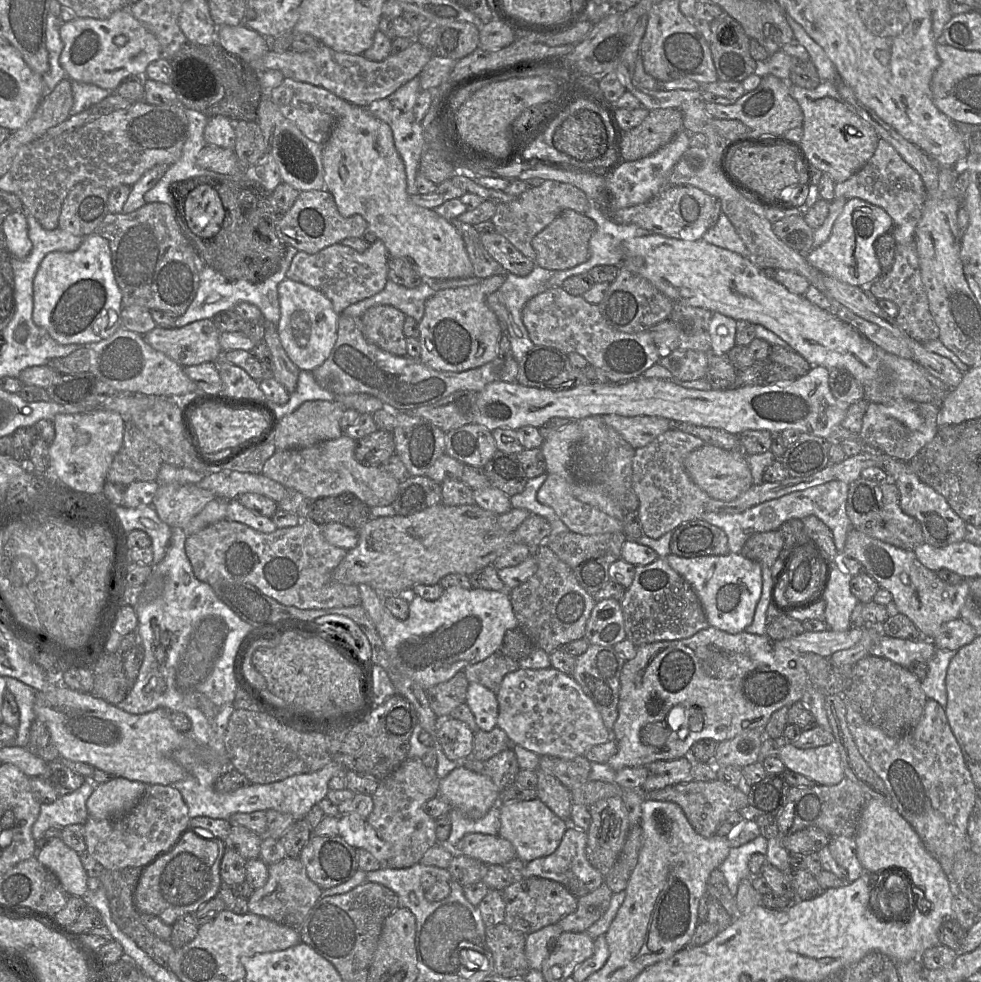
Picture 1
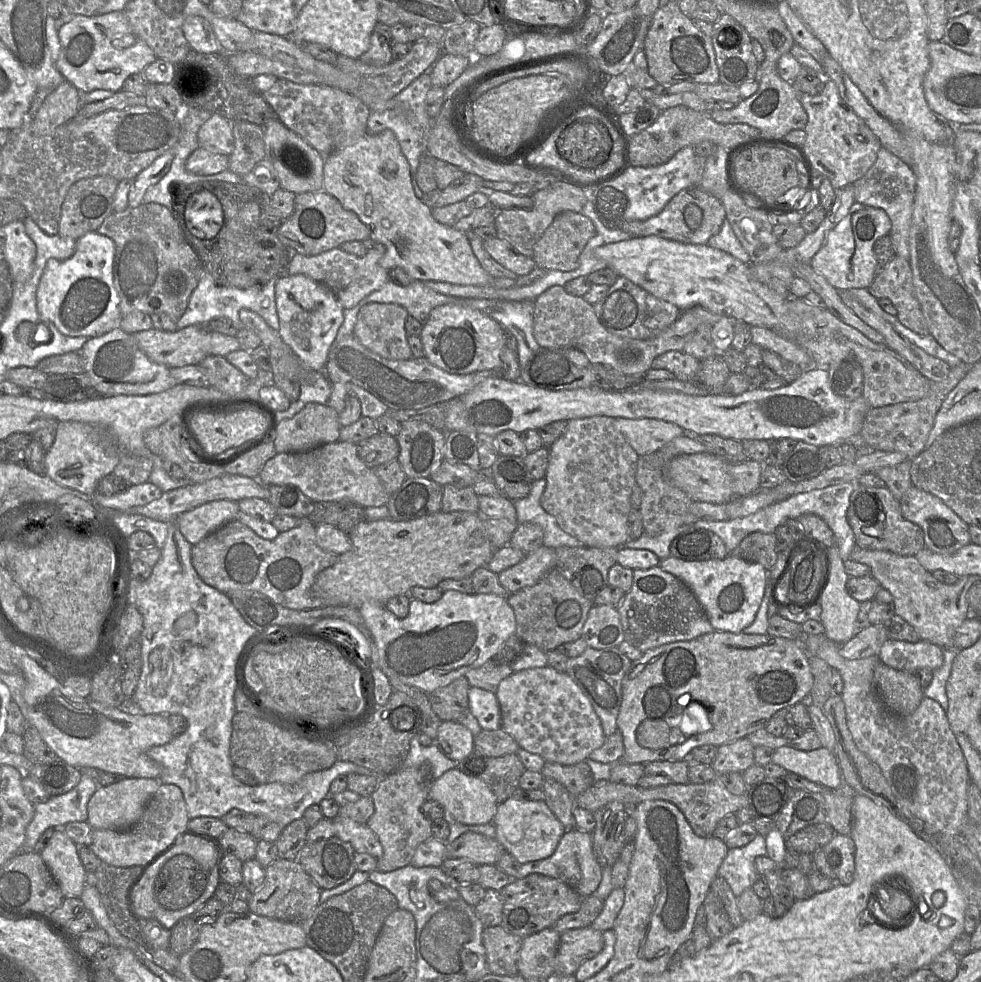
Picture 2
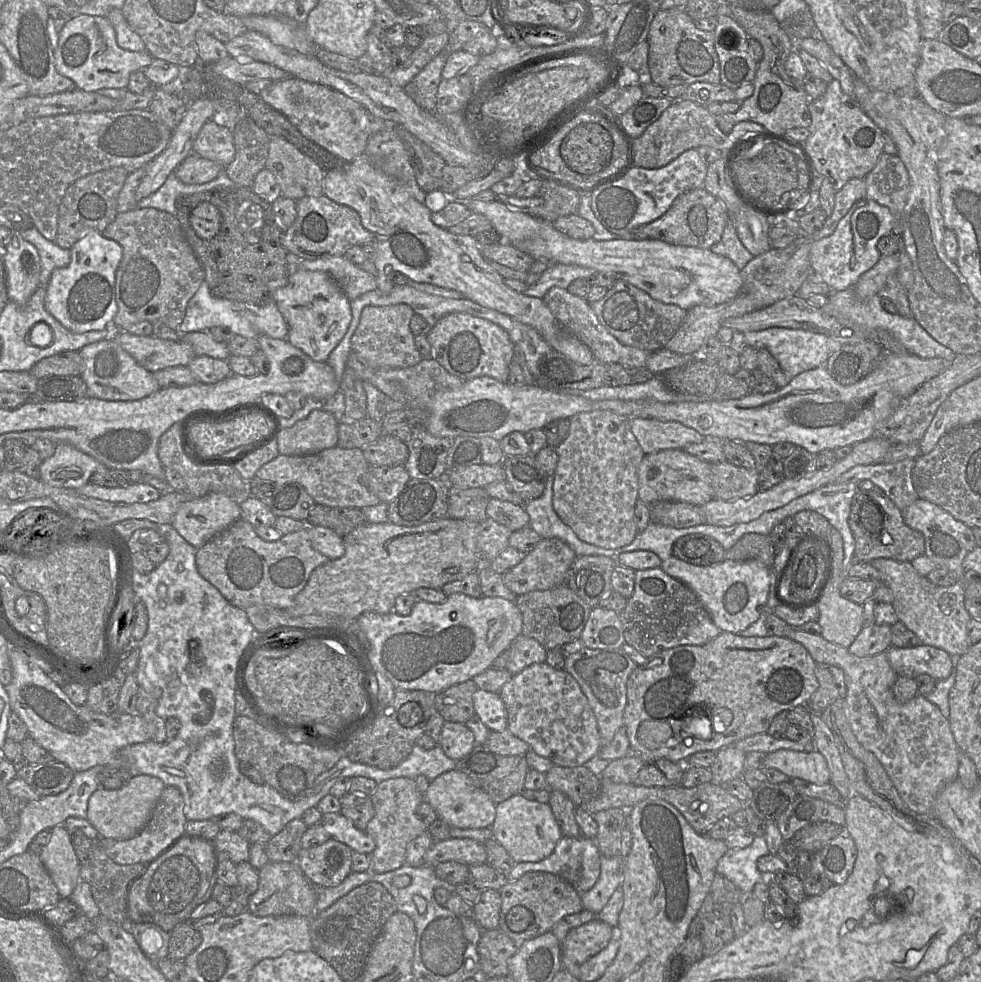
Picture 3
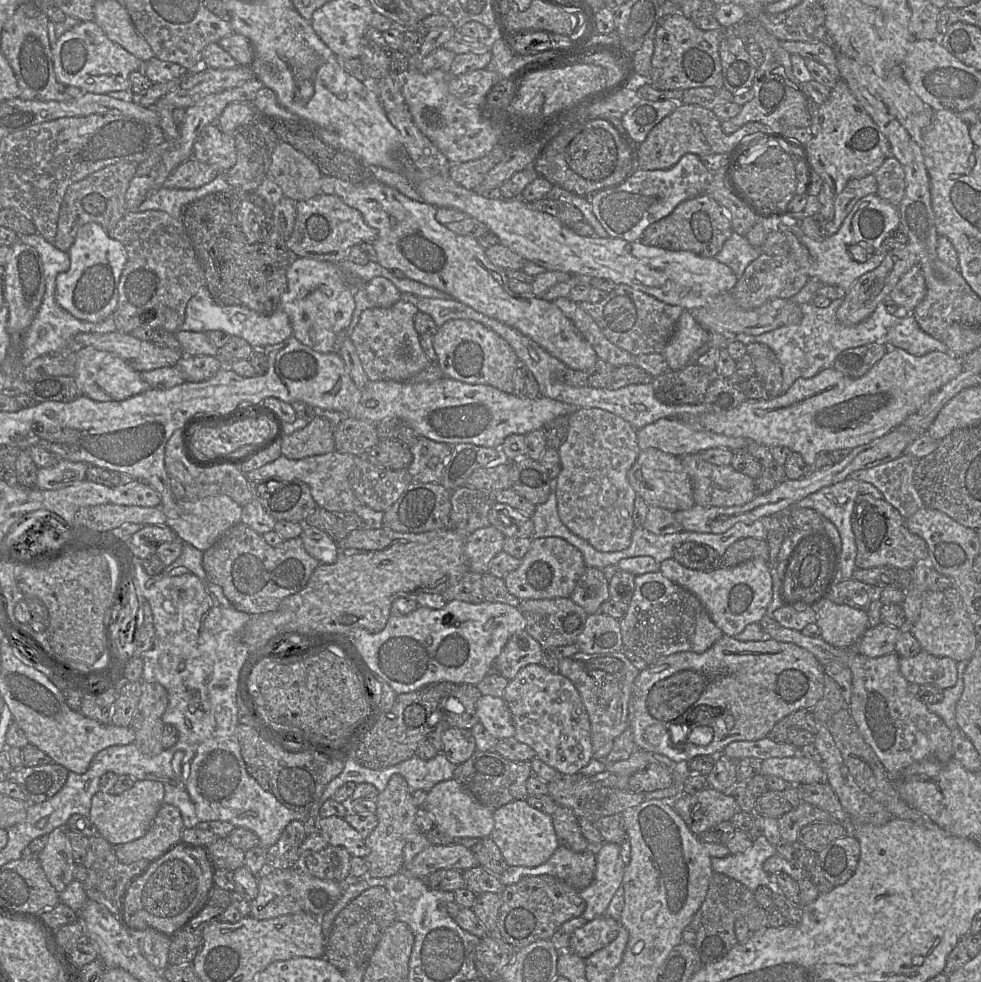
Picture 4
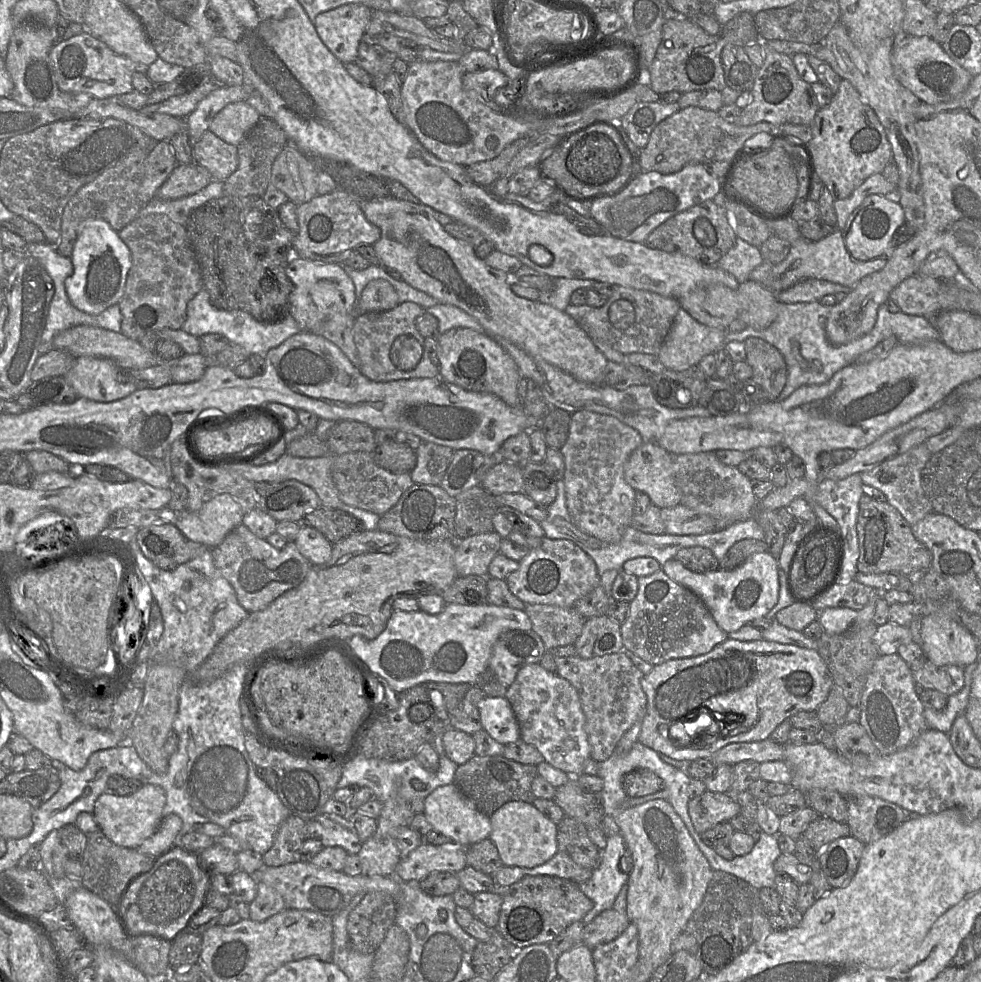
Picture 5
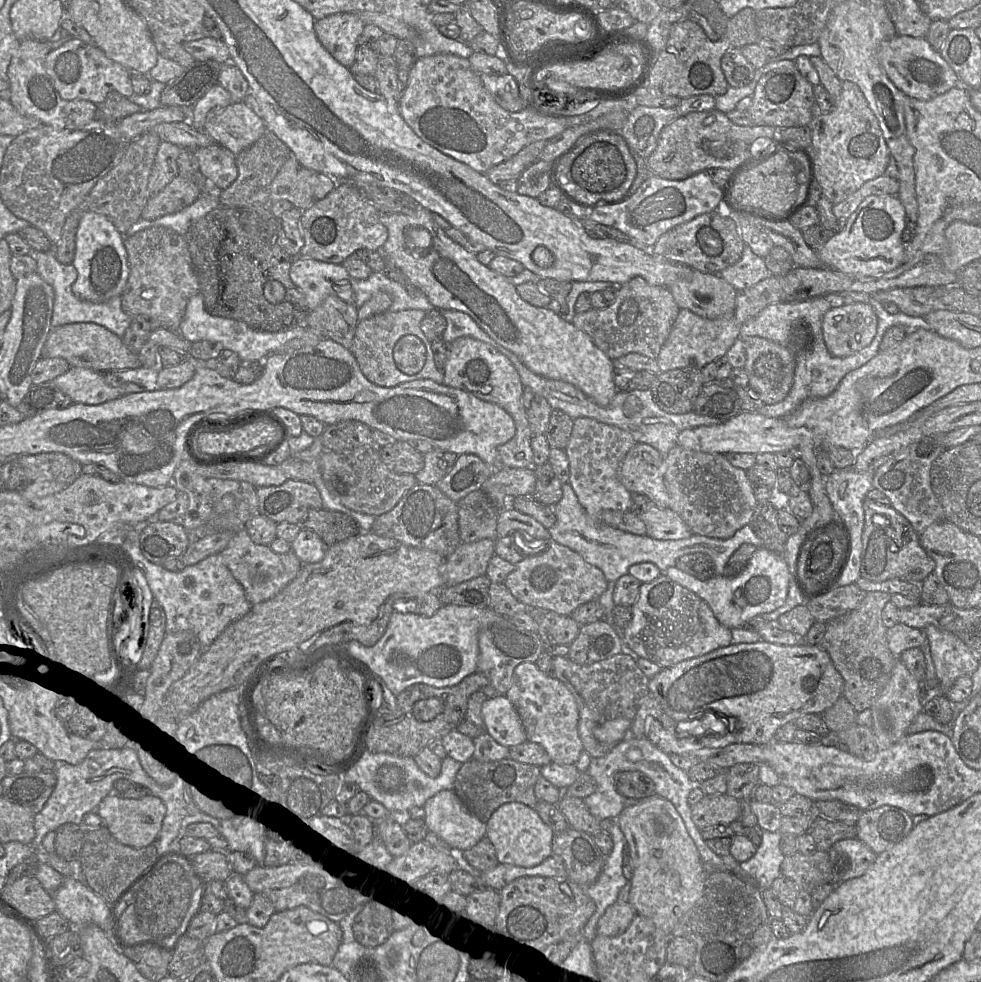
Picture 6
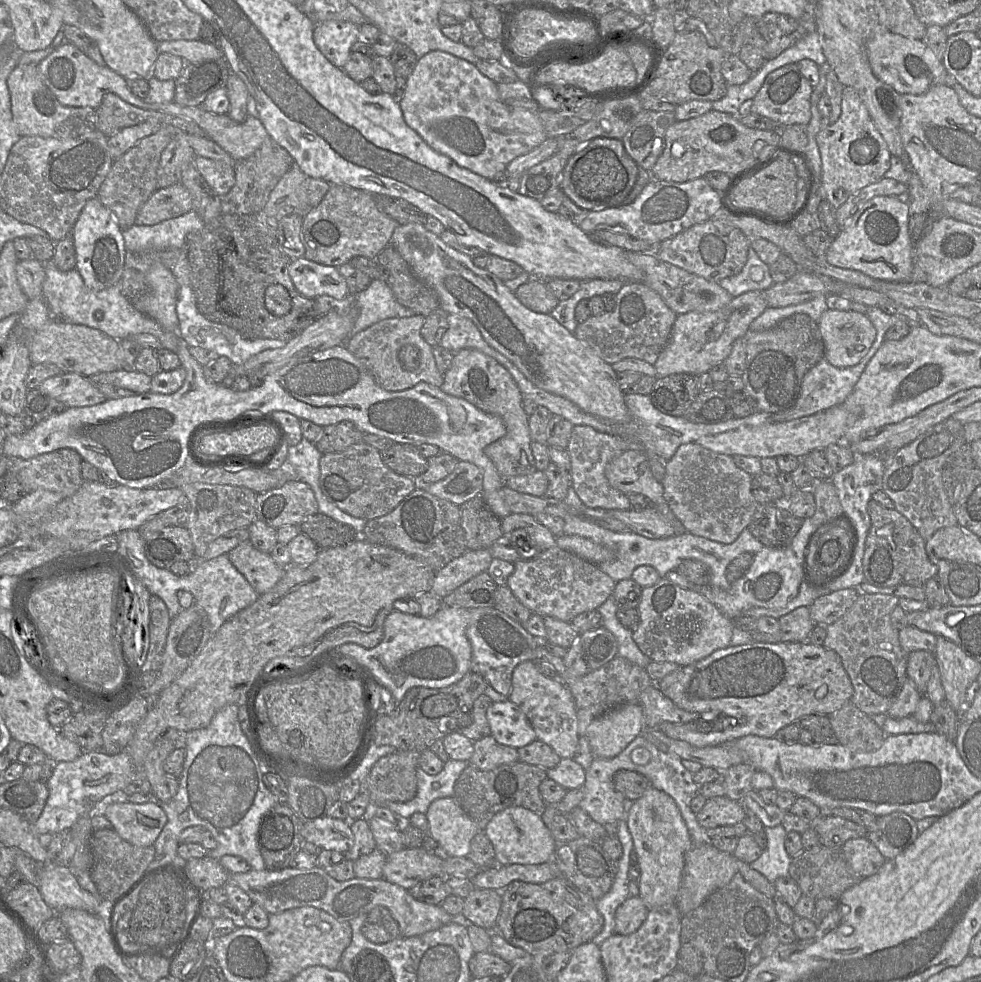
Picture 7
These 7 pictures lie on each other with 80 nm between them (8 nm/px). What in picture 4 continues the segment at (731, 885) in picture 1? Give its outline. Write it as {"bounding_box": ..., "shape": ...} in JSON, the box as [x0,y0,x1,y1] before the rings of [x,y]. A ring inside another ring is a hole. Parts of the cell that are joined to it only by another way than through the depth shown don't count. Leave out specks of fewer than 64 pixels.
{"bounding_box":[712,835,776,892],"shape":[[[761,835],[751,848],[743,853],[712,858],[712,869],[714,873],[729,876],[754,892],[759,886],[774,884],[773,876],[763,869],[763,864],[775,854],[776,846]]]}

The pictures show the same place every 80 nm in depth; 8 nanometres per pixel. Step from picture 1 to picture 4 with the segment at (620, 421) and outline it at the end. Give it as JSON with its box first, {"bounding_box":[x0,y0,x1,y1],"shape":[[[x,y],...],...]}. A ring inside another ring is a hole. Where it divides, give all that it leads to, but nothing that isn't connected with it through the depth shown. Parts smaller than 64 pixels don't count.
{"bounding_box":[637,418,750,457],"shape":[[[661,418],[637,430],[637,442],[641,450],[657,448],[681,457],[710,448],[727,448],[732,451],[746,449],[750,441],[743,437],[697,430],[679,418]]]}

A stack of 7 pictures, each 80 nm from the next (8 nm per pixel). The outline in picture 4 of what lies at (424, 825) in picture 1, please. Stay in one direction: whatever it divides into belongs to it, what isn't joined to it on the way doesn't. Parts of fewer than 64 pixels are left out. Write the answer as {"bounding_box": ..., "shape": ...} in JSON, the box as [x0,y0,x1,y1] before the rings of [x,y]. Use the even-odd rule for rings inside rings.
{"bounding_box":[365,774,418,879],"shape":[[[399,774],[390,777],[387,787],[379,792],[375,801],[378,824],[365,838],[368,848],[365,859],[368,864],[368,876],[373,879],[383,879],[400,872],[404,867],[403,849],[406,839],[418,831],[415,825],[418,807],[413,801],[413,792],[410,791],[405,778]]]}

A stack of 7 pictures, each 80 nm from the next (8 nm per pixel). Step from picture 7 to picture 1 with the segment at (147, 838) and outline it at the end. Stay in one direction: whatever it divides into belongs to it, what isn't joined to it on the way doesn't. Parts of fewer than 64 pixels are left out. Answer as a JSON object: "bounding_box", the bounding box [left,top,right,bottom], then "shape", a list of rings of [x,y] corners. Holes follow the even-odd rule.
{"bounding_box":[87,777,147,820],"shape":[[[112,777],[97,785],[87,800],[89,817],[102,820],[125,815],[140,801],[147,786],[124,777]]]}

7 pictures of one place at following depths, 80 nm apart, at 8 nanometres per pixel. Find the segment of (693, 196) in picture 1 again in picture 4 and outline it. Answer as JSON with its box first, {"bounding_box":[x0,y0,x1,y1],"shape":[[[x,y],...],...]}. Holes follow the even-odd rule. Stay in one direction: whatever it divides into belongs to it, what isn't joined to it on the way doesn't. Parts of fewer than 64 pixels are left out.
{"bounding_box":[640,193,734,258],"shape":[[[707,193],[679,203],[666,217],[650,224],[642,233],[640,242],[667,250],[690,251],[712,258],[721,251],[734,232],[725,208]]]}

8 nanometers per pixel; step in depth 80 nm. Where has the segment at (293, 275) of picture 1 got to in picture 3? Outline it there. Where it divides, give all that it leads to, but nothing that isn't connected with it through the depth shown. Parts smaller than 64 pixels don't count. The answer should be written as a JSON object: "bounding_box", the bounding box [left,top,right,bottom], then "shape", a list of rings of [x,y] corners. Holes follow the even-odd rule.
{"bounding_box":[296,255,377,301],"shape":[[[344,255],[319,259],[297,258],[296,268],[328,273],[341,287],[350,301],[366,292],[377,289],[376,275],[363,270]]]}

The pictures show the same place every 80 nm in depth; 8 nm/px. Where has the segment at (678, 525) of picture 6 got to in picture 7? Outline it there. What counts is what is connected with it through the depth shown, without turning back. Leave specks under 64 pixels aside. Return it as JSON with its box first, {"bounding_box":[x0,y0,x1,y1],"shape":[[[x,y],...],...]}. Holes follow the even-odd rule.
{"bounding_box":[609,506,674,539],"shape":[[[653,506],[644,510],[609,509],[610,516],[623,522],[630,532],[650,539],[674,536],[674,528],[666,522]]]}

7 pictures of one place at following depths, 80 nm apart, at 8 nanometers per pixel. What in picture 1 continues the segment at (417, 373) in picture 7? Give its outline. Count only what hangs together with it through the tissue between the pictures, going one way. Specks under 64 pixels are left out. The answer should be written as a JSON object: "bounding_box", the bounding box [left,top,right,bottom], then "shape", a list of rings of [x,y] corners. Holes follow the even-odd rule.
{"bounding_box":[361,305,407,356],"shape":[[[390,305],[369,308],[361,317],[365,338],[395,356],[407,356],[406,336],[403,332],[406,315]]]}

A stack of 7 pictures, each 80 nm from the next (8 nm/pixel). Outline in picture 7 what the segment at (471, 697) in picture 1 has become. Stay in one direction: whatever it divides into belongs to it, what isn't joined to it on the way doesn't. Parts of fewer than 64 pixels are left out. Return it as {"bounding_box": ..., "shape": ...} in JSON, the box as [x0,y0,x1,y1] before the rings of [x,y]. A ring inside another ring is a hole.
{"bounding_box":[486,699,537,749],"shape":[[[509,699],[491,703],[486,717],[491,735],[499,744],[519,749],[537,740],[526,715]]]}

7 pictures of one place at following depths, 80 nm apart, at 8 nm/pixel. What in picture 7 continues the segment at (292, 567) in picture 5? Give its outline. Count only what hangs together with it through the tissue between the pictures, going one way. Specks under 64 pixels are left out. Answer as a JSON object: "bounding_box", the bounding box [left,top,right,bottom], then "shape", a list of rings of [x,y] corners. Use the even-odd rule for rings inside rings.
{"bounding_box":[227,539,286,595],"shape":[[[249,539],[240,543],[227,555],[233,566],[259,595],[272,589],[286,569],[278,566],[270,553],[257,550]]]}

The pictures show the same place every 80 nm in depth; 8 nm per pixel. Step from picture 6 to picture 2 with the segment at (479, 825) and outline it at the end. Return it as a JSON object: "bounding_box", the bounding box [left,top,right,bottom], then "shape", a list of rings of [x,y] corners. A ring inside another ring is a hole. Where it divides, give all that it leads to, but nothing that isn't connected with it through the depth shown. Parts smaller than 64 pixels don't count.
{"bounding_box":[428,768,498,825],"shape":[[[458,768],[450,769],[434,780],[428,790],[428,798],[442,805],[449,818],[465,825],[493,822],[498,806],[495,795],[485,782],[463,773]]]}

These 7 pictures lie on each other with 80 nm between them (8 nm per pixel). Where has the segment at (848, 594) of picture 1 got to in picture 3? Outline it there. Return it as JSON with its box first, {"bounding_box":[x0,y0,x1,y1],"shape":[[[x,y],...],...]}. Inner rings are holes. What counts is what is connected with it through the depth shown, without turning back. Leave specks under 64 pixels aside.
{"bounding_box":[817,526,863,649],"shape":[[[831,526],[829,539],[827,540],[833,550],[833,573],[817,605],[819,608],[817,623],[822,629],[821,636],[824,639],[848,649],[863,628],[863,606],[842,597],[840,594],[840,586],[847,577],[843,570],[844,550],[841,534]]]}

